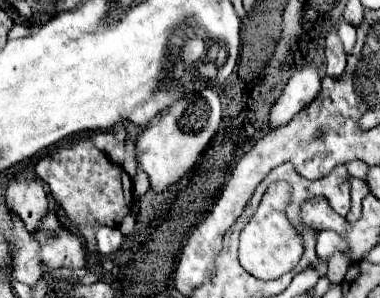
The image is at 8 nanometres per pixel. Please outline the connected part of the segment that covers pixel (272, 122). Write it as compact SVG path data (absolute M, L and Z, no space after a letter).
M309 64L309 66L303 66L301 70L297 70L289 78L283 94L277 98L277 102L269 110L267 124L269 124L271 130L291 122L291 118L299 110L309 106L309 102L319 94L321 76L319 76L317 70L319 70L317 64Z

